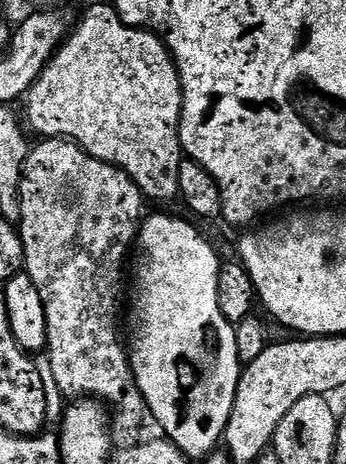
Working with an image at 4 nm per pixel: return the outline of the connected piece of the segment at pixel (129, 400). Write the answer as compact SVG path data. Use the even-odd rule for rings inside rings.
M44 138L40 143L33 145L28 151L28 158L24 161L24 172L20 176L20 220L18 229L20 239L24 245L24 270L29 280L38 288L38 296L42 296L42 308L46 312L46 336L48 345L46 357L50 360L50 368L54 372L54 384L68 400L95 400L100 404L107 404L113 411L117 410L114 418L124 426L132 426L140 417L148 414L148 405L144 402L142 392L136 383L136 377L132 374L132 366L128 362L128 351L122 341L122 306L120 310L120 293L125 293L126 278L124 282L124 261L128 253L134 250L137 241L137 231L141 225L141 219L145 217L146 199L139 188L117 166L111 166L109 162L98 160L90 156L81 146L69 142L67 138Z

